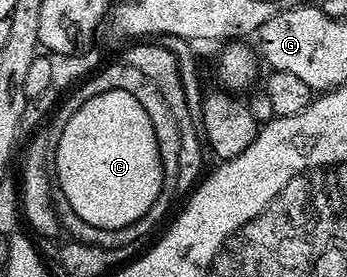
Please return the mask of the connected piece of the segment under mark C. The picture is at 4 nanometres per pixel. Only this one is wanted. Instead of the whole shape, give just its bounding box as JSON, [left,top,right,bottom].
[53,92,162,230]

